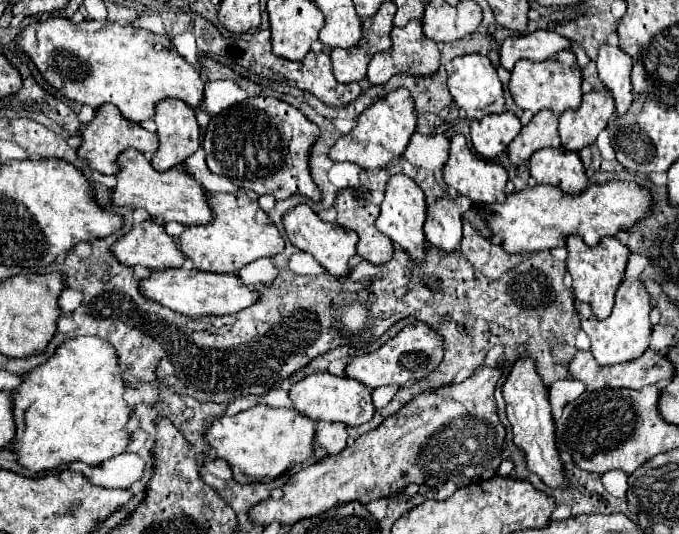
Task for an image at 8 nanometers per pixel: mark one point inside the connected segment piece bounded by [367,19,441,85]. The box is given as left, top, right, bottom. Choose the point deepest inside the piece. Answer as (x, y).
(417, 55)

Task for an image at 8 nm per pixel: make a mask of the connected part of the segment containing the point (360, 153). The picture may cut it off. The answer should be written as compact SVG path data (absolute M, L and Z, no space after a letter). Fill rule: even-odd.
M397 89L389 93L385 99L373 103L367 107L361 117L357 119L357 127L343 135L331 149L329 157L333 161L351 161L357 163L361 169L381 169L385 167L391 159L401 157L405 147L409 145L411 135L415 133L417 127L417 115L415 115L415 105L409 95L409 89Z

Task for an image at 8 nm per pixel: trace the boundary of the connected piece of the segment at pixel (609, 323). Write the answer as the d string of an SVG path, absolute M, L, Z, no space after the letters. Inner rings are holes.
M623 279L617 293L615 293L615 307L611 311L611 315L603 321L599 321L589 305L581 305L577 309L579 319L581 319L581 329L589 335L591 339L591 353L597 359L599 365L617 365L617 363L625 363L631 359L641 357L651 341L651 321L649 321L649 313L653 309L651 303L651 295L645 289L645 285L639 279Z

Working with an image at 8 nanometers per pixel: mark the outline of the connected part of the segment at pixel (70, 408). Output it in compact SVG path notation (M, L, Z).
M75 337L65 341L47 363L27 373L25 383L21 383L13 393L13 413L19 437L17 461L25 469L37 473L61 469L63 465L71 465L75 461L97 467L115 455L127 453L131 437L125 433L125 427L131 419L131 407L123 397L125 387L127 383L123 379L123 367L119 365L111 343L99 337Z

